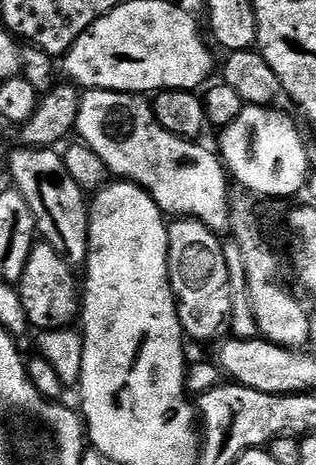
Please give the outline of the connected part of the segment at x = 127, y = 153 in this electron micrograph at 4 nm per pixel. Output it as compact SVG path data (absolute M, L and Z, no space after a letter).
M88 89L79 98L75 127L78 140L99 156L112 178L140 185L168 218L192 217L194 221L205 223L205 227L215 233L223 235L228 232L233 191L229 184L229 174L218 152L214 148L206 149L199 145L203 143L198 140L186 141L184 137L165 131L165 127L157 123L152 102L146 96L108 89Z

